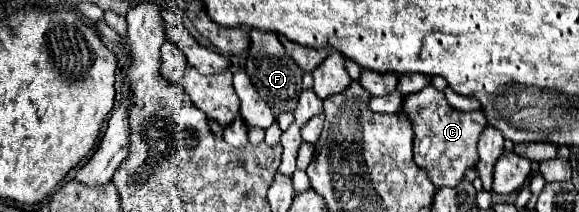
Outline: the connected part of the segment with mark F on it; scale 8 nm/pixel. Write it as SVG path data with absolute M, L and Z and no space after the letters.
M256 28L250 30L250 48L248 48L248 60L246 60L246 72L256 86L258 94L268 102L272 112L278 116L282 112L292 112L296 108L298 96L302 92L302 74L300 68L296 68L296 62L288 58L284 52L282 42L274 32L260 32Z

